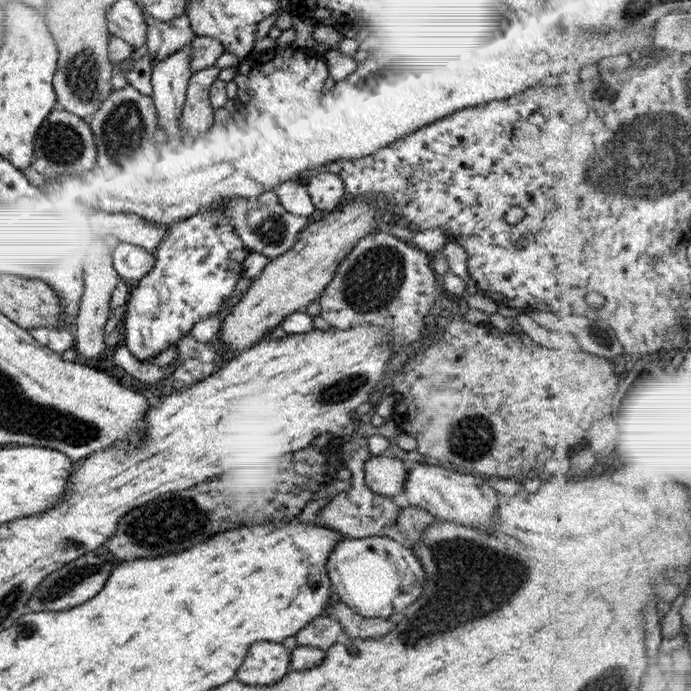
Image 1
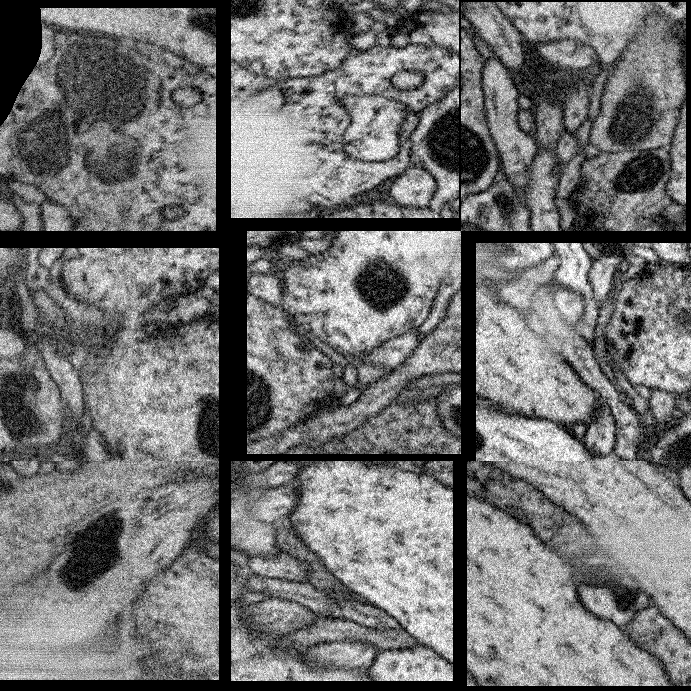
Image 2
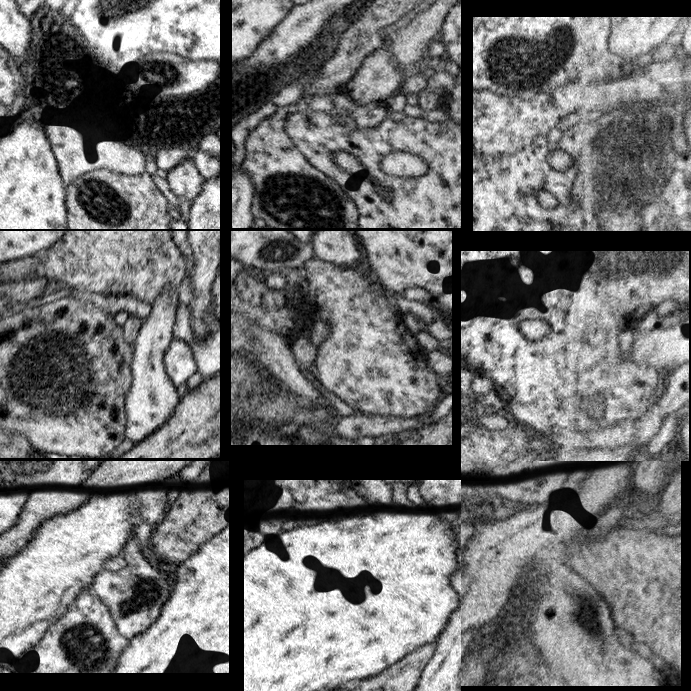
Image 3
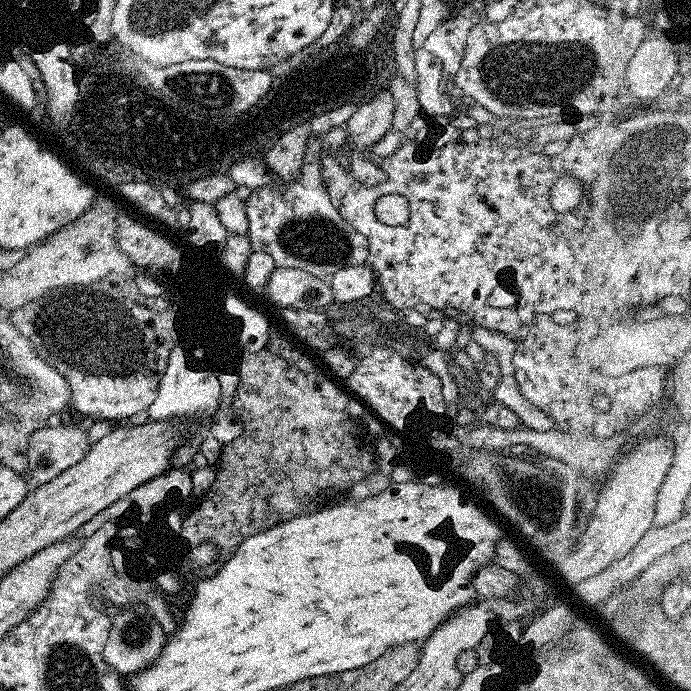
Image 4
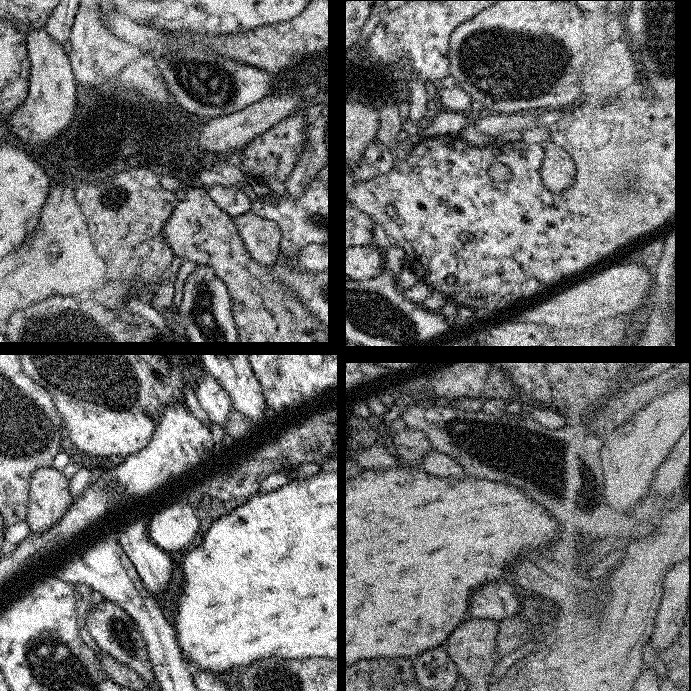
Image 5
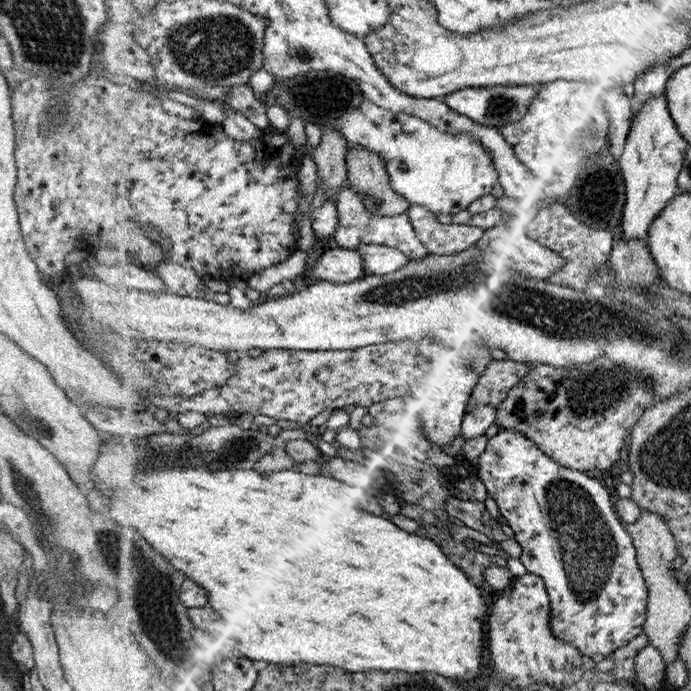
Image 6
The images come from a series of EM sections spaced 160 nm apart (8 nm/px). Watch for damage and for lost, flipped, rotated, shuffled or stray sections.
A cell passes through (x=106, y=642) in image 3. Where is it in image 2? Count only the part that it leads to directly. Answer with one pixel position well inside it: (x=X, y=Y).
(x=686, y=667)

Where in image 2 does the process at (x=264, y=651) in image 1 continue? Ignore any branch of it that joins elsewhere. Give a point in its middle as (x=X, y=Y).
(x=406, y=675)

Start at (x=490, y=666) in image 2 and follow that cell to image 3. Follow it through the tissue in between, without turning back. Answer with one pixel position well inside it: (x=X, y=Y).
(x=331, y=601)

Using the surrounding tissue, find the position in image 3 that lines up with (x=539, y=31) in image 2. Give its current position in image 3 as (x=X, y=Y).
(x=197, y=59)

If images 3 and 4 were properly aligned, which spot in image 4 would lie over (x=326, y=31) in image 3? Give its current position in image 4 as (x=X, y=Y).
(x=353, y=48)

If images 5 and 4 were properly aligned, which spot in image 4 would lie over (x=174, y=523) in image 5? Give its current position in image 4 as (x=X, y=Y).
(x=204, y=549)

